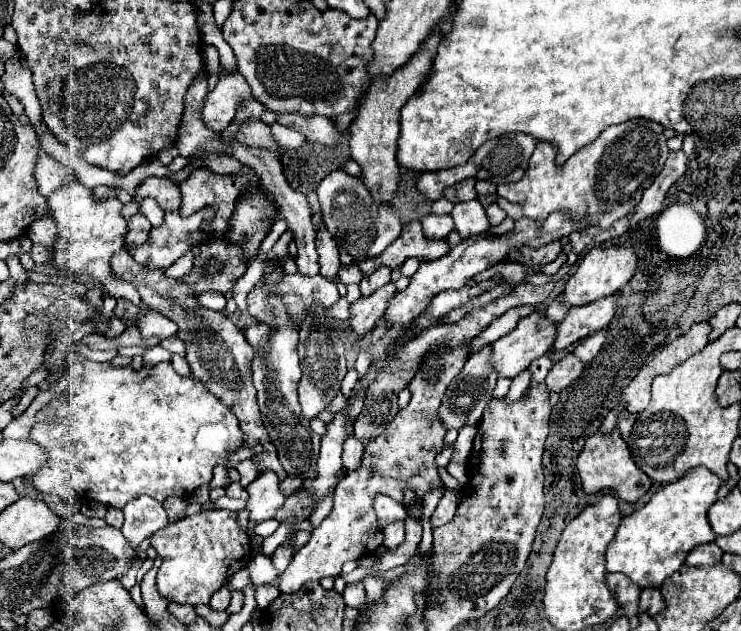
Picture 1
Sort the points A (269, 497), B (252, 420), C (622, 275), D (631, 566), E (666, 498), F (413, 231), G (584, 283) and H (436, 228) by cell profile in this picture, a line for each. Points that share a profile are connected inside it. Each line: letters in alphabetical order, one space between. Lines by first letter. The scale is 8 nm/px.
A
B
C G
D E
F
H

